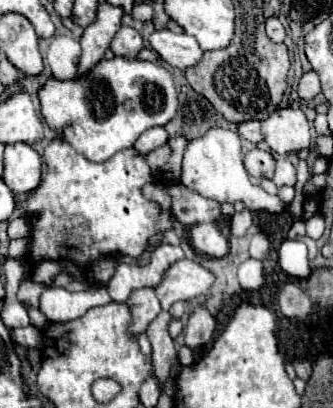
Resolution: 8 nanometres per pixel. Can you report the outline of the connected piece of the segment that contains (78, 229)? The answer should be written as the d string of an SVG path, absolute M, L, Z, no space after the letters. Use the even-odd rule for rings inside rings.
M52 140L44 150L46 160L46 178L42 186L36 190L36 194L28 200L24 200L24 212L32 220L32 242L30 242L30 258L32 262L42 260L70 260L76 266L84 268L92 260L106 256L106 254L130 254L138 256L144 250L144 244L148 236L152 236L156 230L170 230L174 220L168 212L162 212L160 206L152 200L146 200L142 196L142 186L146 182L152 182L154 172L150 170L146 158L142 158L136 150L128 148L118 154L114 154L106 162L90 162L82 154L74 152L74 148L62 140Z

